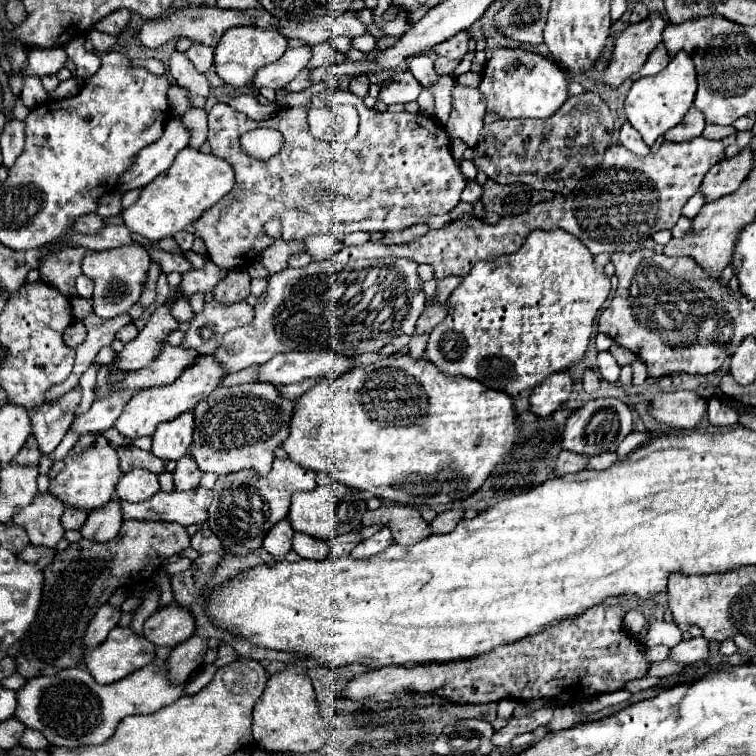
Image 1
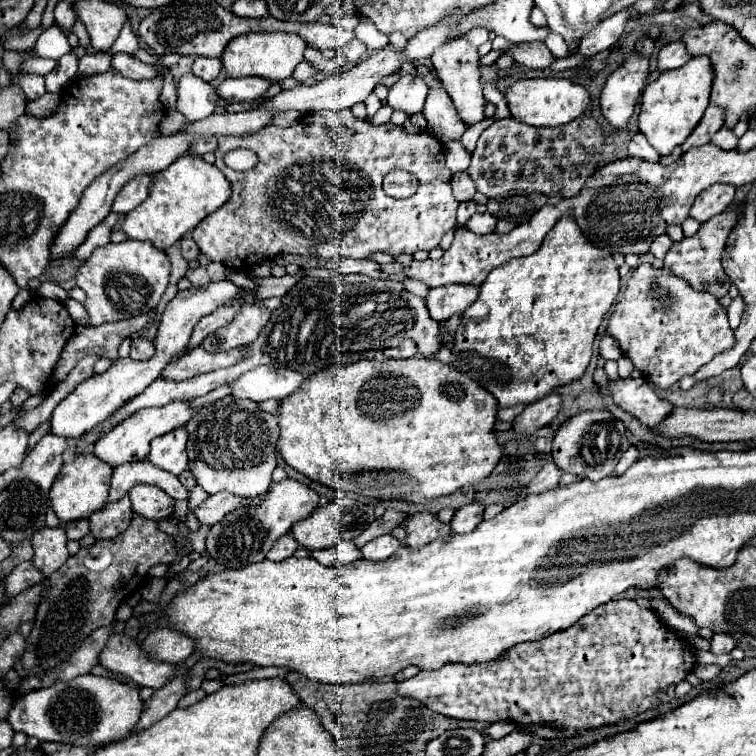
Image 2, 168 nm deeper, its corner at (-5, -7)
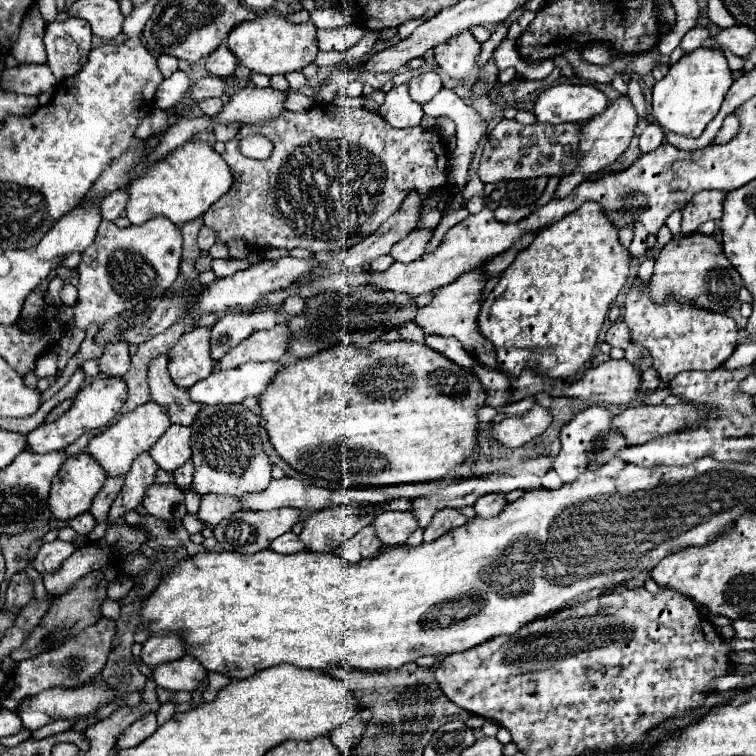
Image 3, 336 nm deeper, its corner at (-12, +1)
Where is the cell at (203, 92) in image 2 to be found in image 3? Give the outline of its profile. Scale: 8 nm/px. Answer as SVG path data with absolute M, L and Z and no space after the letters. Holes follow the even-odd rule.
M208 98L208 100L202 100L198 104L198 108L206 114L206 116L216 116L216 112L220 112L220 108L224 108L224 102L220 98Z

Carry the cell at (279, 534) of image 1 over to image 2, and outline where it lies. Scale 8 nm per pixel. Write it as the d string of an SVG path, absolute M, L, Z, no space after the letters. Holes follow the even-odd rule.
M285 534L285 536L281 536L281 538L273 544L273 548L267 552L267 558L273 560L273 562L281 562L281 560L293 556L293 552L295 552L297 548L299 548L297 540L295 540L291 534Z

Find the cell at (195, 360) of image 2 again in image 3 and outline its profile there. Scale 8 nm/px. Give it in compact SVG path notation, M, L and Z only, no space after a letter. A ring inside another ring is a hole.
M276 324L270 330L254 332L250 338L240 342L236 348L232 348L222 360L220 368L236 368L244 362L278 362L284 358L288 350L288 326L286 324Z

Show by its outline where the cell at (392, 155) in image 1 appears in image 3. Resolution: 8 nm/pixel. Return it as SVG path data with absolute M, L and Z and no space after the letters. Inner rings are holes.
M318 104L302 112L284 110L272 124L240 128L240 132L226 142L222 158L230 166L234 184L212 208L208 208L204 224L218 234L218 242L242 238L254 248L306 248L314 254L352 248L362 238L374 234L378 226L400 208L408 190L418 190L426 200L428 194L446 188L448 182L448 150L436 130L424 130L422 126L398 130L376 112L342 108L338 104ZM250 134L266 136L274 144L270 158L252 160L238 154L238 142Z

